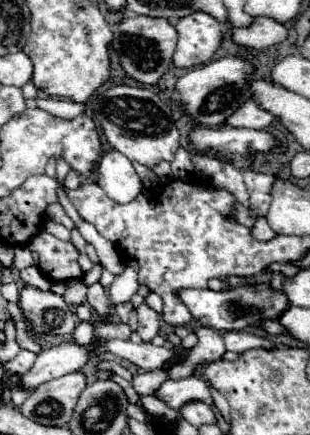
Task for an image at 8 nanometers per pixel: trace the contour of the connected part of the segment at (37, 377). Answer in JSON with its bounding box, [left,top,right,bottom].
[17,341,89,391]

